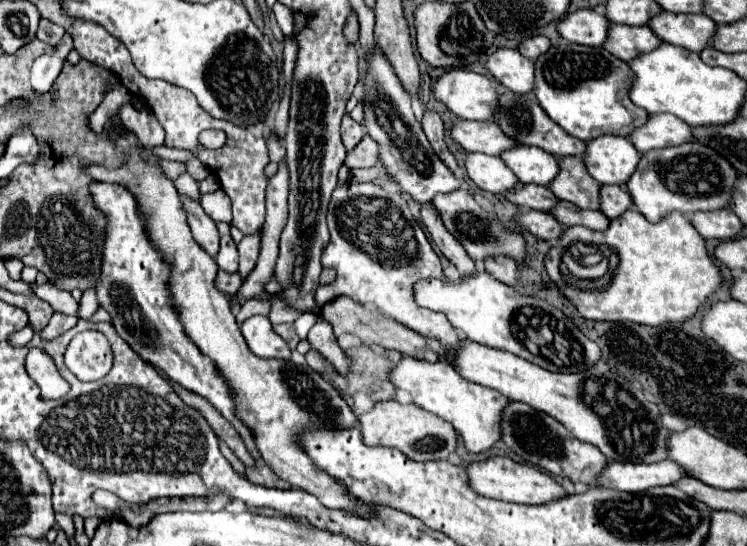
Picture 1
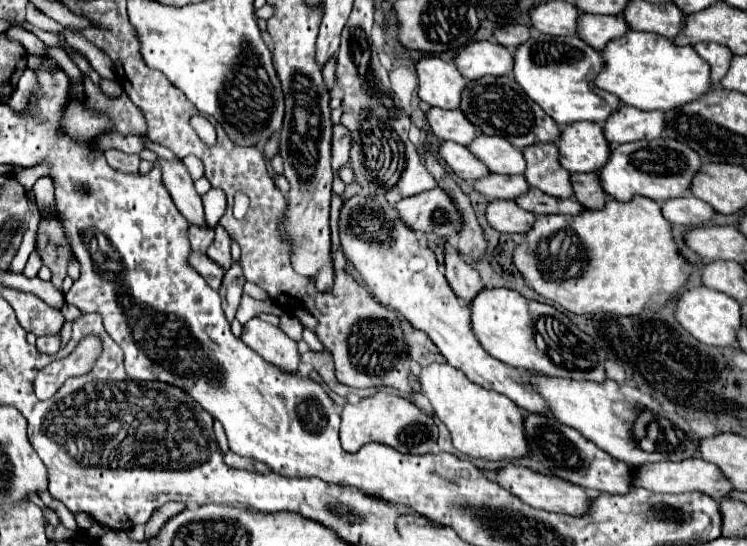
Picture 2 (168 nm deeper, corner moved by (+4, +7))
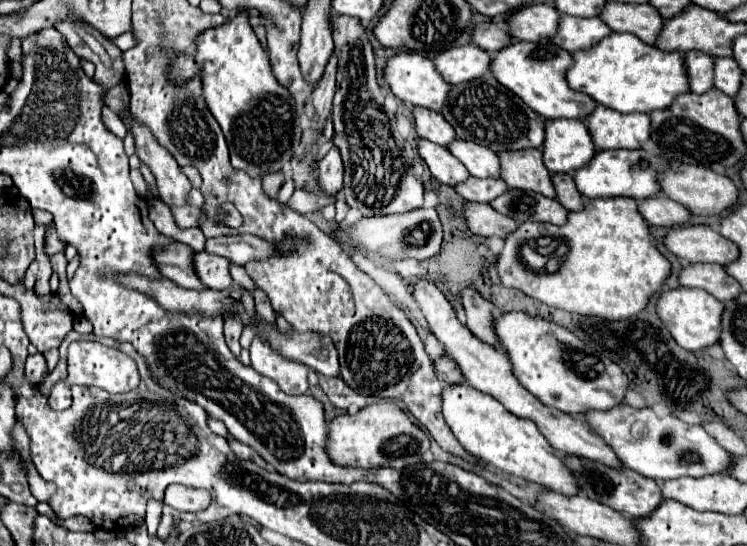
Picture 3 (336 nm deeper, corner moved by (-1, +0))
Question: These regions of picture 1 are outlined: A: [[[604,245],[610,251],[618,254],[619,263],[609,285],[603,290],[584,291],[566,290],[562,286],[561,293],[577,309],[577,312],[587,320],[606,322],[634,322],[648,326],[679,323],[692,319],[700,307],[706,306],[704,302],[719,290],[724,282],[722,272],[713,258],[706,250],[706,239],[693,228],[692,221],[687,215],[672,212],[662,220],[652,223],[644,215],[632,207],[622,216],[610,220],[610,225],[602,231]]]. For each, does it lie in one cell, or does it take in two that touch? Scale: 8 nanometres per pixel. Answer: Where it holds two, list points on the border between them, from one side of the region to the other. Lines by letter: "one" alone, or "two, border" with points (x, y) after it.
A: one

